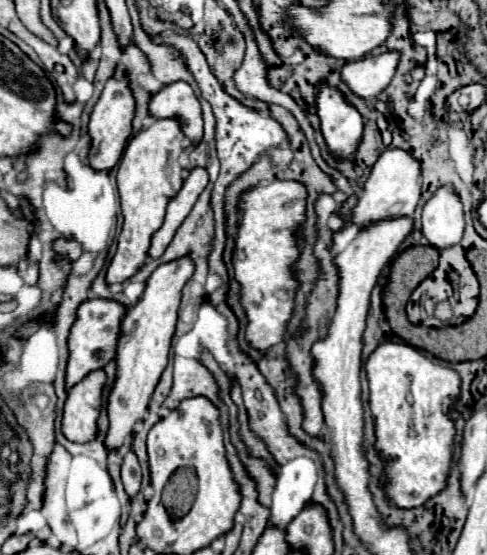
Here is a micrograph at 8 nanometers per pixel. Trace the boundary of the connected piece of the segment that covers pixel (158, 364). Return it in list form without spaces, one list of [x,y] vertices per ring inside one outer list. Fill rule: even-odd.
[[[181,256],[177,260],[161,264],[149,276],[143,296],[133,308],[129,308],[121,324],[123,332],[117,344],[117,380],[109,394],[109,406],[107,406],[109,434],[105,438],[105,444],[109,450],[119,448],[125,442],[129,442],[133,424],[145,416],[145,408],[167,364],[167,354],[169,354],[171,338],[175,332],[183,286],[193,276],[193,272],[195,272],[195,262],[191,260],[191,256]]]

